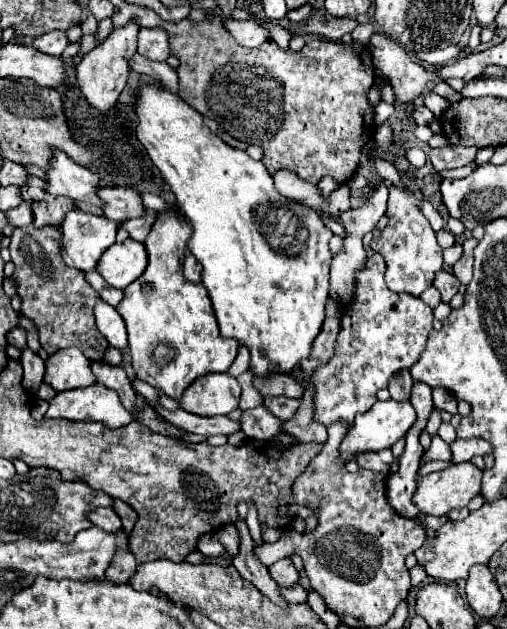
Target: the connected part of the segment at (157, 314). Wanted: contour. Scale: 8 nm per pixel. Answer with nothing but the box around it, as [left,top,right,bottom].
[116,211,238,399]

